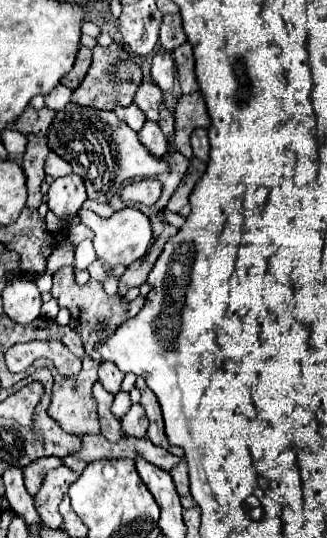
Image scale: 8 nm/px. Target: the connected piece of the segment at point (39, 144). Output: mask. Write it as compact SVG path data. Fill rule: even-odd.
M27 134L27 150L23 154L23 170L27 174L27 188L29 188L29 198L27 206L37 208L41 204L43 192L41 192L41 182L45 178L43 164L51 148L47 148L47 136L31 136Z

